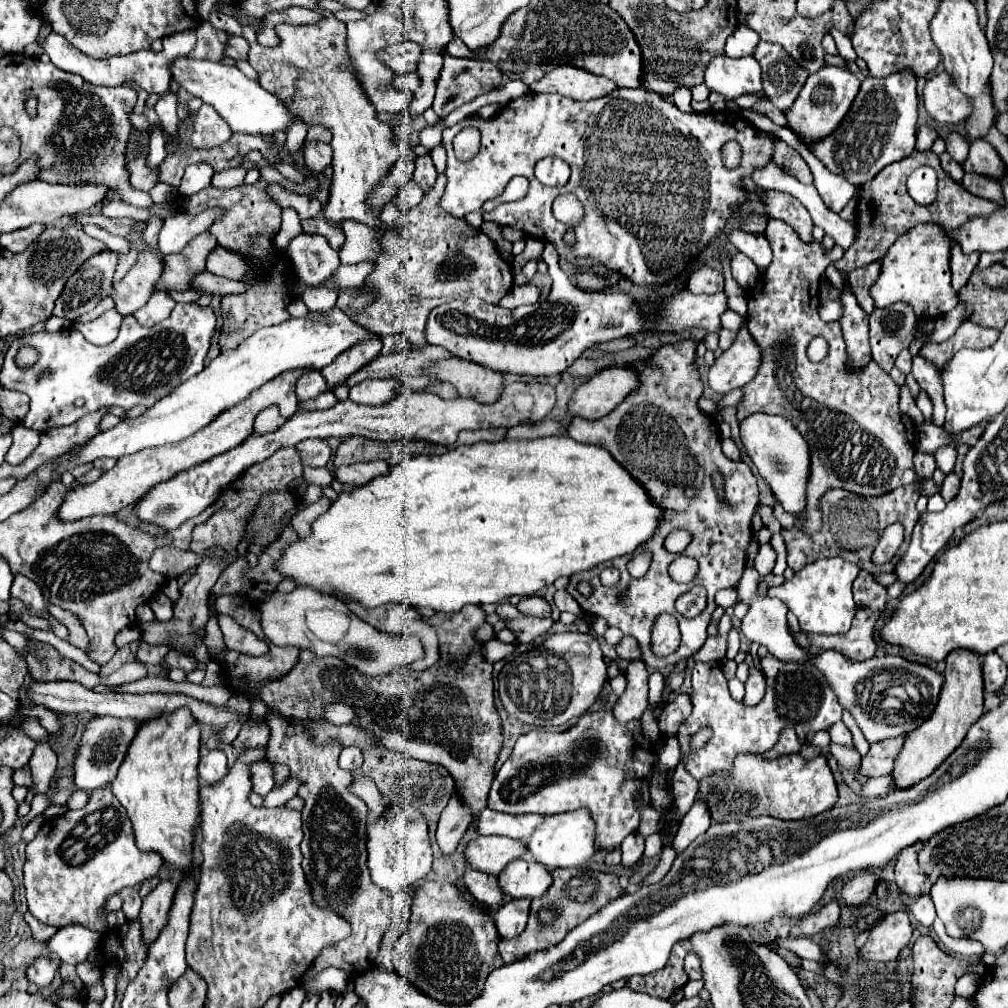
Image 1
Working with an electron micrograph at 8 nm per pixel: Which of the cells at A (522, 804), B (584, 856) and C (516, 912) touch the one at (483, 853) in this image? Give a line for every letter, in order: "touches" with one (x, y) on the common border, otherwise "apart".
A: apart
B: touches (527, 848)
C: apart

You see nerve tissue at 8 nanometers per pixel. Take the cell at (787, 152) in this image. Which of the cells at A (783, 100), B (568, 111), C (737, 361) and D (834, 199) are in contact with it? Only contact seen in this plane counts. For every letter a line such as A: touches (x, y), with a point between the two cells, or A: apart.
A: apart
B: touches (773, 150)
C: apart
D: touches (808, 166)

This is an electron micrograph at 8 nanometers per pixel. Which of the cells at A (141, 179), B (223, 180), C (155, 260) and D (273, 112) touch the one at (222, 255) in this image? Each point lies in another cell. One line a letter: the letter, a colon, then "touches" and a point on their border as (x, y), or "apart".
A: apart
B: apart
C: apart
D: apart

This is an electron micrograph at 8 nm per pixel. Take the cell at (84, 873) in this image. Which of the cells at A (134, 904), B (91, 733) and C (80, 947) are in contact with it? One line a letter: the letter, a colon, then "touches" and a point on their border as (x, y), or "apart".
A: touches (127, 887)
B: touches (100, 787)
C: touches (83, 926)

